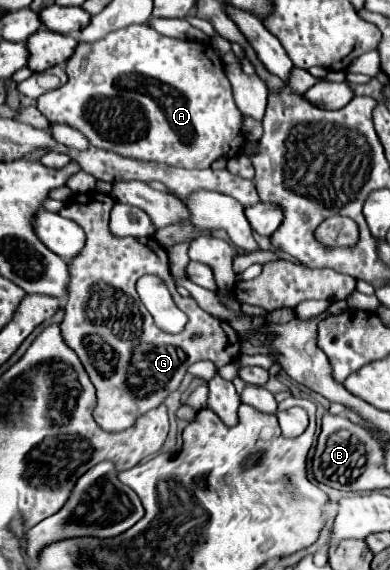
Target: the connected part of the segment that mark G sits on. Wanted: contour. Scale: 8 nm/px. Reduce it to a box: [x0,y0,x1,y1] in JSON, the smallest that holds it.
[59,191,241,431]

